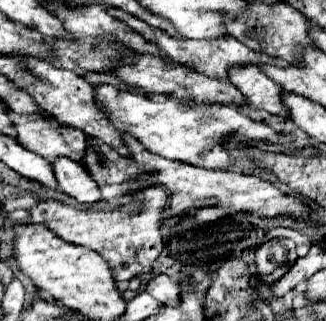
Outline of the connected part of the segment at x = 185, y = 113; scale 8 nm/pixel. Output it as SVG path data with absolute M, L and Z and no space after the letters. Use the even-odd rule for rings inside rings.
M99 85L95 89L97 89L95 91L97 105L111 115L111 123L121 133L133 135L135 139L143 143L145 149L165 159L183 161L183 163L203 167L203 169L219 169L219 171L229 169L235 165L235 159L229 157L223 143L233 133L239 133L247 141L279 143L279 145L287 145L291 151L297 149L291 137L285 137L273 131L265 123L257 123L249 119L245 113L237 111L235 107L219 105L219 109L199 109L199 105L191 107L191 105L177 103L173 97L165 97L165 95L143 97L143 95L135 95L129 91L119 91L113 85Z

